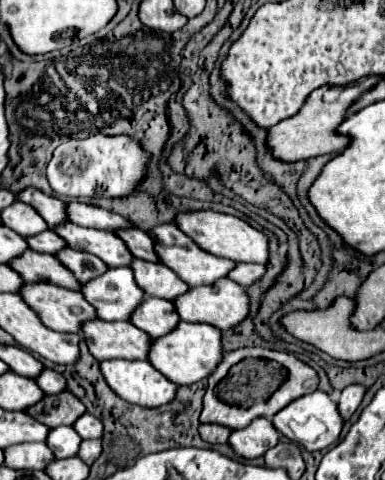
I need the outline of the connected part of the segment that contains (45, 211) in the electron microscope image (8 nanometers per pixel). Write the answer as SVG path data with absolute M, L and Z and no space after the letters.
M25 189L23 193L19 193L19 199L23 203L29 203L31 207L35 207L35 211L47 221L49 229L55 229L63 223L69 223L67 203L57 199L57 197L49 197L45 193L41 193L39 189Z

